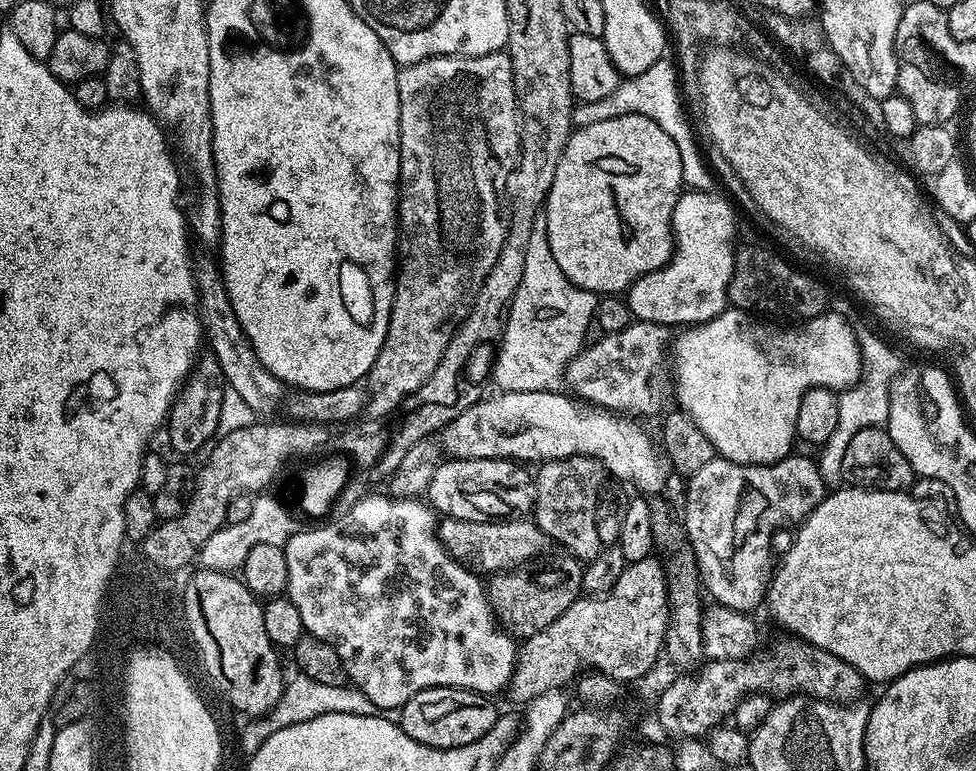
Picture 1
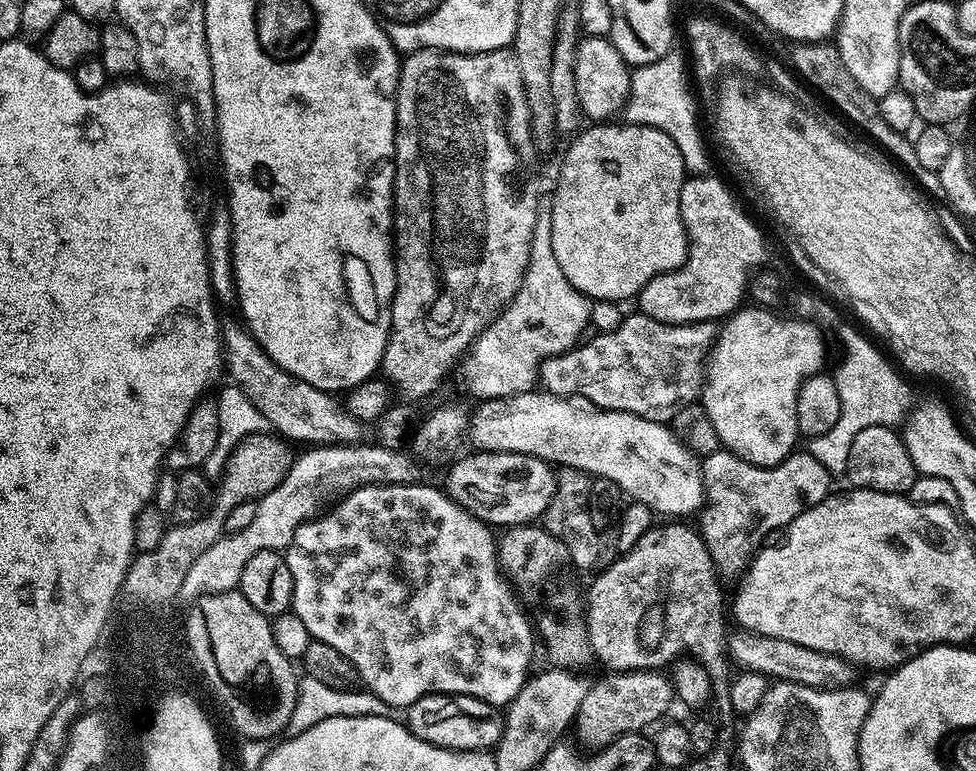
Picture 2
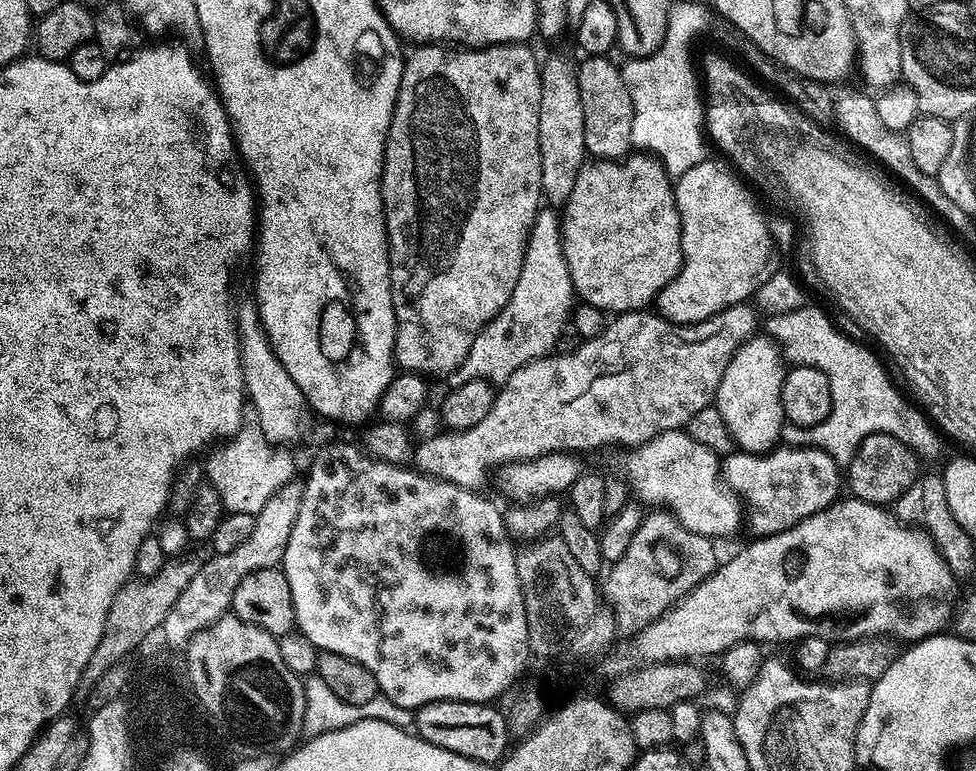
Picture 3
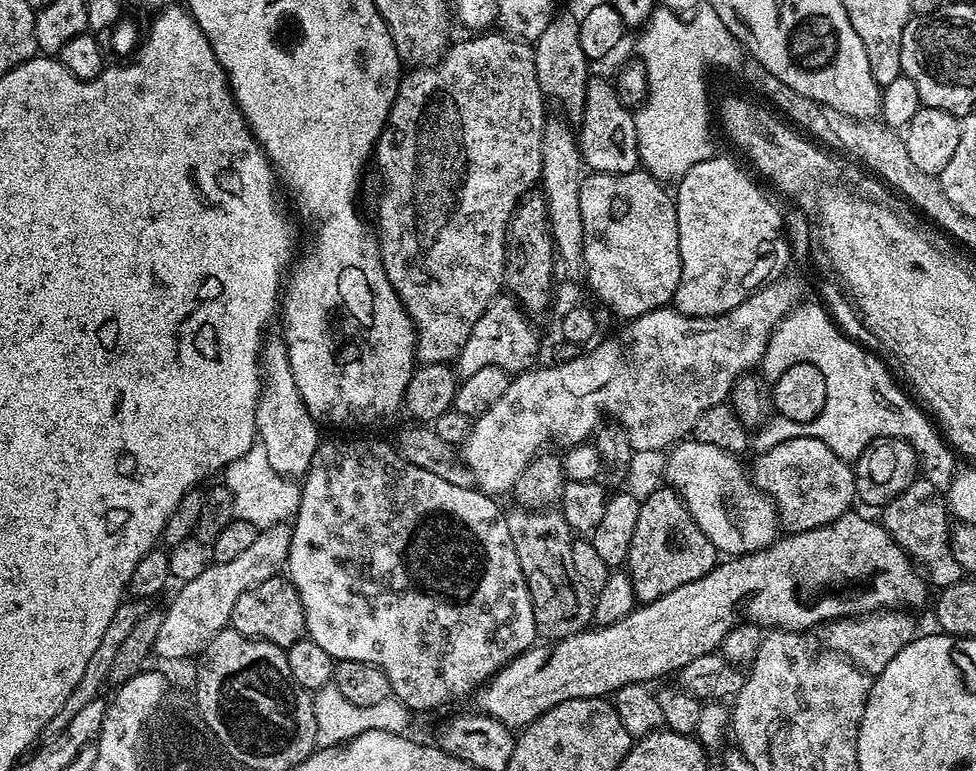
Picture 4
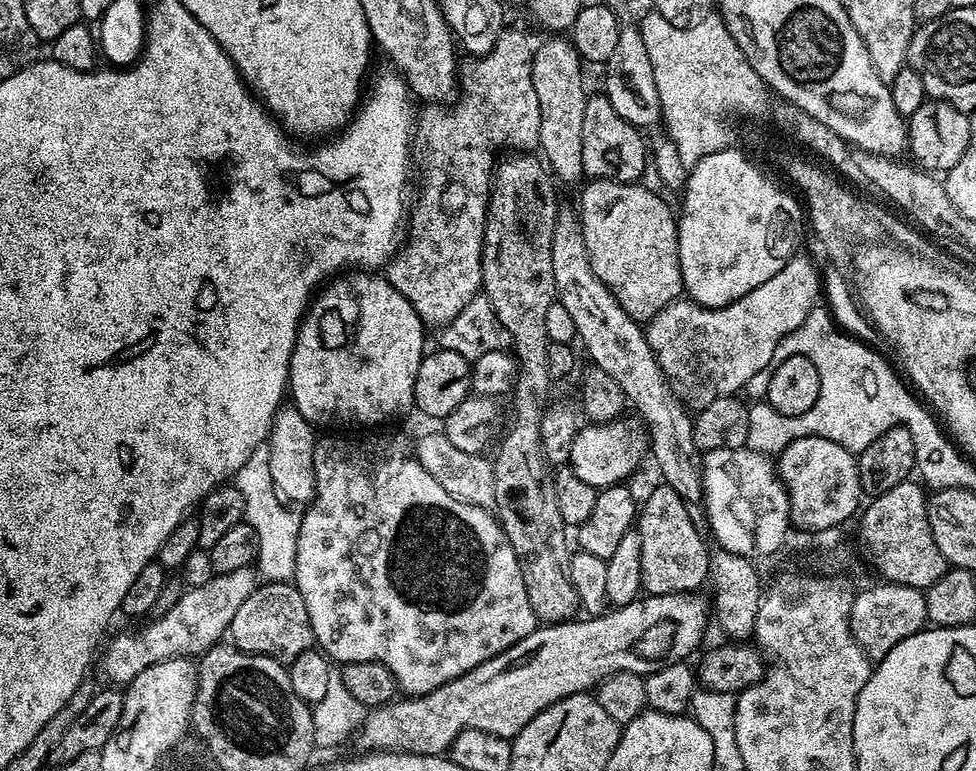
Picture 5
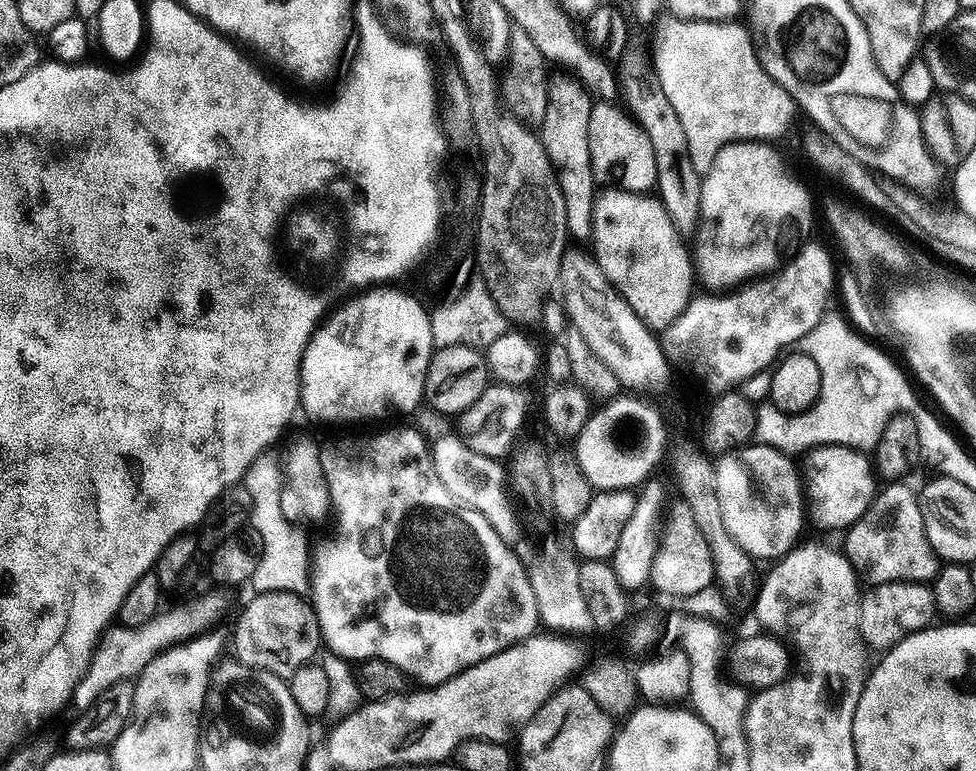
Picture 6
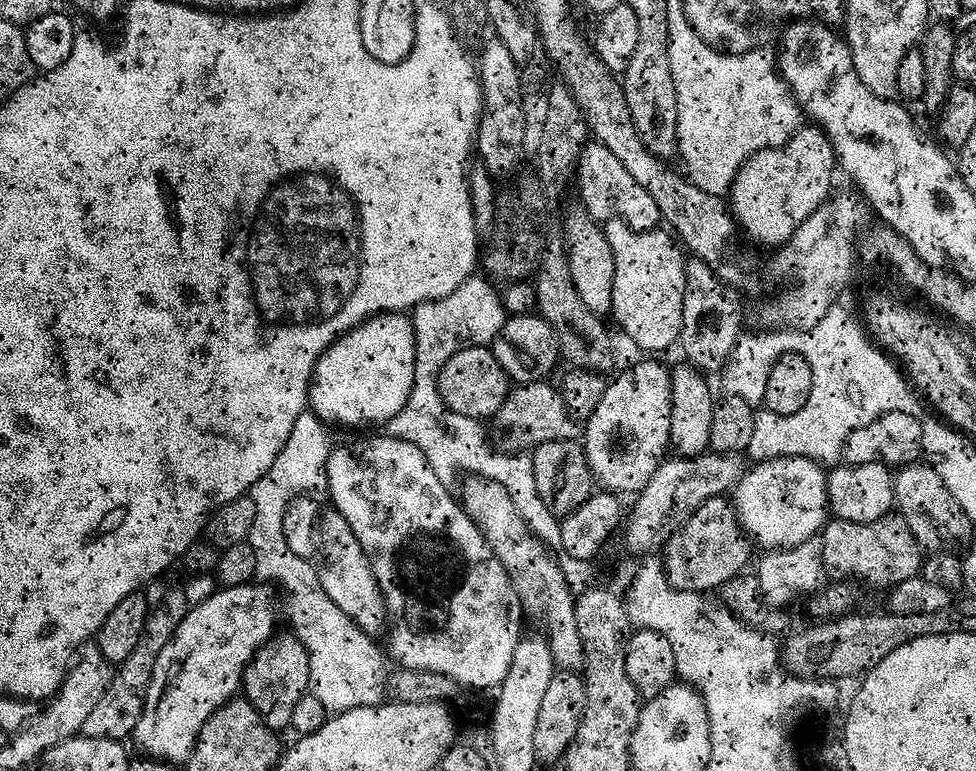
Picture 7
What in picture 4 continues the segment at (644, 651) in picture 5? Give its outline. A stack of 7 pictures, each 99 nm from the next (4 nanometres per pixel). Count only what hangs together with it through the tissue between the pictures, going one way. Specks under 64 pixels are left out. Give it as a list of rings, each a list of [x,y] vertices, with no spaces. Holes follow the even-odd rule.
[[[849,510],[831,524],[784,534],[767,548],[749,552],[747,556],[725,559],[702,578],[686,582],[686,586],[678,586],[678,590],[670,594],[662,594],[656,600],[633,607],[612,624],[592,626],[555,641],[549,652],[539,646],[527,648],[488,677],[483,686],[475,689],[475,707],[506,727],[520,730],[537,720],[543,712],[549,712],[567,700],[604,698],[626,684],[644,684],[667,672],[679,673],[694,658],[715,653],[721,647],[724,636],[737,619],[736,612],[741,612],[747,623],[768,630],[806,630],[822,620],[831,622],[855,618],[866,612],[920,608],[928,600],[928,588],[929,581],[918,571],[912,557],[884,529],[883,523],[876,521],[875,524],[859,516],[856,510]]]

